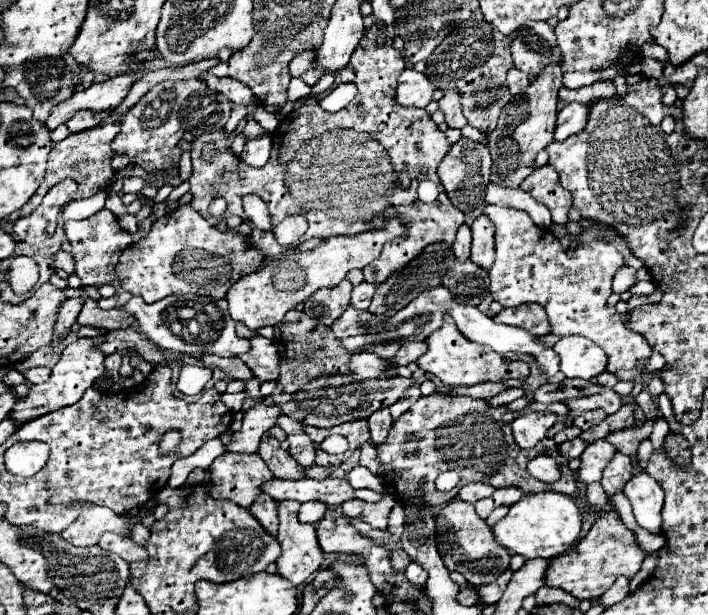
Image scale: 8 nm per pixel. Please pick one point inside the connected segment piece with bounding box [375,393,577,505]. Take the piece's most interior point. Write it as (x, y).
(468, 435)

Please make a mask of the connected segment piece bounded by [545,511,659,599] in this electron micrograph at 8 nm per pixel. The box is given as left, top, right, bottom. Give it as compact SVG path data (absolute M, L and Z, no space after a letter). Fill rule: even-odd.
M607 511L595 521L589 533L575 547L551 559L551 565L545 573L545 585L559 587L577 599L593 599L603 595L619 575L633 577L639 571L629 585L629 595L633 595L653 575L653 571L657 569L657 561L659 561L659 553L651 553L645 557L645 551L639 547L635 533L625 527L625 523L615 511Z

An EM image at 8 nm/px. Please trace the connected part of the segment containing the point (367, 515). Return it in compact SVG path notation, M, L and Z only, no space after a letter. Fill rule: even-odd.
M385 493L379 503L367 503L361 499L351 499L351 501L345 501L341 505L341 509L347 517L357 517L357 519L369 523L371 527L387 529L389 511L395 507L395 503L397 503L395 497L391 493Z

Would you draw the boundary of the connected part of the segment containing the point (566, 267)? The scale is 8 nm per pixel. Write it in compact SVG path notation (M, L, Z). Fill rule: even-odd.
M485 205L483 213L495 223L497 255L493 267L489 269L489 293L493 301L501 303L503 307L517 307L521 303L535 301L547 311L551 335L587 337L607 353L607 369L619 379L635 377L635 381L639 381L645 377L647 371L643 369L641 373L635 373L635 365L639 359L649 359L651 355L647 339L631 333L631 329L623 325L621 315L607 307L611 277L625 263L623 255L615 247L595 241L585 233L581 235L581 245L569 255L561 247L559 239L551 231L537 227L525 211Z

